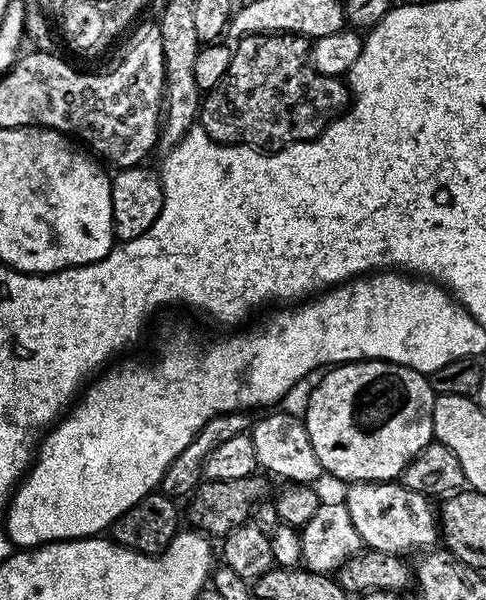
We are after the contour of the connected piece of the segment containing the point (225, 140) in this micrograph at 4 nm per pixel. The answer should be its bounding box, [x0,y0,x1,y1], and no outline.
[199,34,351,150]

